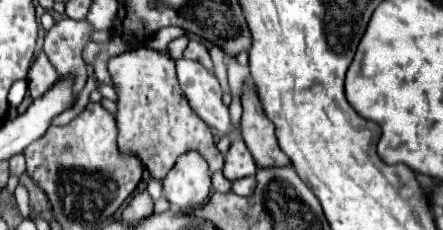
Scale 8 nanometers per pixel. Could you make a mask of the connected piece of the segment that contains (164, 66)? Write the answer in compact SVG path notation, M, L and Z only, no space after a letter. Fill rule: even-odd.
M136 48L126 54L120 54L108 62L108 70L112 74L112 80L116 84L118 92L118 146L122 152L136 154L142 160L142 166L150 170L150 174L158 180L162 180L168 170L174 166L176 158L188 150L198 150L210 166L210 172L218 172L224 166L224 156L216 150L216 144L212 140L210 126L198 118L198 114L188 106L188 98L184 98L184 92L180 90L180 84L176 82L176 62L170 58L168 50L150 50L150 48Z

